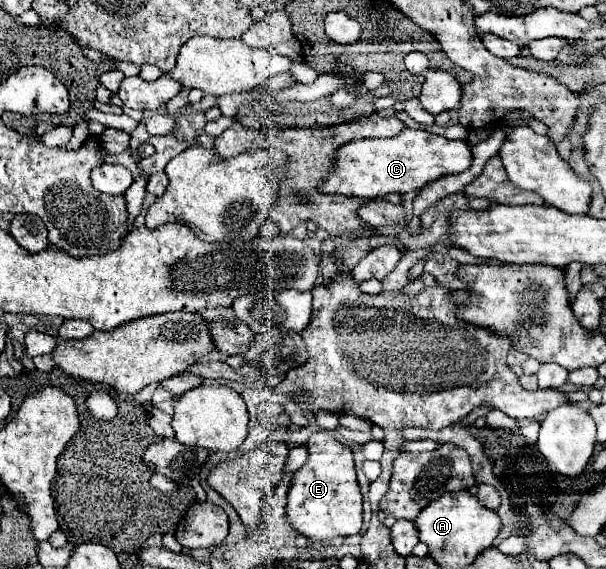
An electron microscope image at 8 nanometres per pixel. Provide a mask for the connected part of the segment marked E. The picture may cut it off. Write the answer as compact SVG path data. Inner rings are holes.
M319 430L311 434L307 442L309 460L293 474L285 516L291 528L305 536L311 542L333 540L337 536L351 536L359 534L361 530L361 492L357 486L355 464L351 448L335 440L329 432Z

